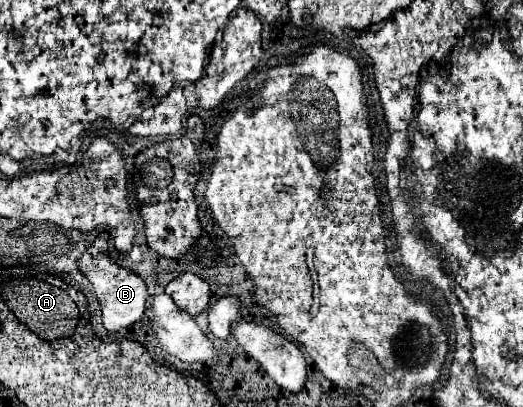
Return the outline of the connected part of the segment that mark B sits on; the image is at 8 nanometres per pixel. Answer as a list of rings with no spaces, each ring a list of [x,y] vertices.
[[[102,233],[96,238],[94,243],[86,249],[86,253],[80,257],[78,261],[78,267],[80,271],[88,277],[88,281],[94,285],[94,291],[96,291],[96,297],[102,305],[102,323],[108,331],[118,331],[122,327],[128,327],[136,321],[142,319],[144,311],[146,311],[146,297],[148,297],[148,287],[146,283],[134,273],[134,271],[128,271],[120,265],[116,265],[106,247],[108,247],[109,236],[106,233]]]

